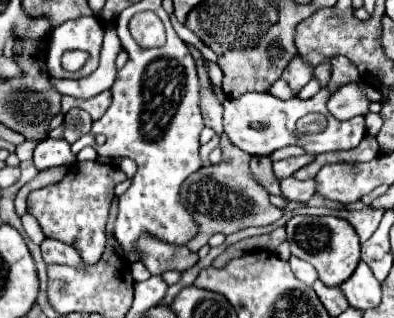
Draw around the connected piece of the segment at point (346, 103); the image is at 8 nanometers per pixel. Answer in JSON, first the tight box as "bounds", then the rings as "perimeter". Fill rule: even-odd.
{"bounds":[328,84,370,121],"perimeter":[[[358,84],[342,86],[332,98],[328,100],[328,110],[332,116],[340,121],[350,120],[354,116],[364,116],[368,112],[370,102],[358,88]]]}

